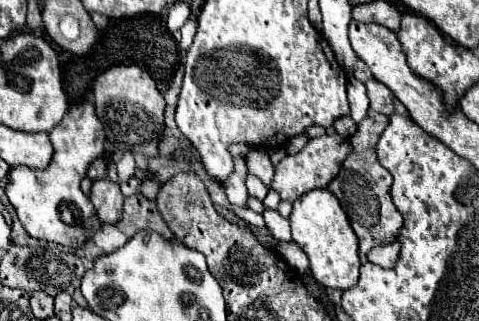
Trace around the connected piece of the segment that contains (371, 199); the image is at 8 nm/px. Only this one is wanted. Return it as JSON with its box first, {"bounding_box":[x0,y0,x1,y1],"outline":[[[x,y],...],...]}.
{"bounding_box":[327,80,409,258],"outline":[[[369,80],[365,86],[367,86],[369,100],[371,100],[369,112],[367,112],[365,120],[359,122],[355,134],[349,136],[349,144],[351,144],[349,158],[345,158],[345,164],[341,166],[341,172],[327,186],[337,196],[345,214],[349,216],[349,222],[351,222],[357,238],[359,238],[361,258],[365,258],[371,248],[381,246],[381,244],[391,244],[393,240],[397,240],[397,232],[403,224],[401,214],[397,212],[397,208],[393,206],[391,196],[389,196],[391,174],[379,164],[375,148],[377,148],[377,140],[379,140],[381,132],[389,124],[391,114],[397,112],[397,114],[409,118],[407,108],[393,96],[393,92],[385,84],[381,84],[377,80]]]}

